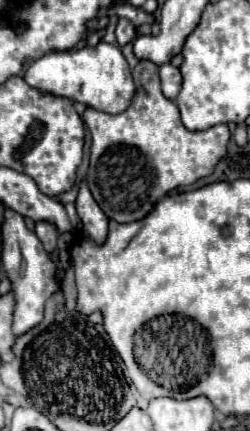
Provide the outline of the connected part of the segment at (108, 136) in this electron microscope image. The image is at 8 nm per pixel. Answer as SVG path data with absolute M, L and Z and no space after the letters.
M141 59L135 65L133 75L135 75L137 93L129 109L117 115L109 115L109 113L101 113L97 109L87 107L83 113L83 122L93 137L93 145L91 145L91 173L93 175L89 175L89 179L93 181L87 181L87 183L93 189L93 199L97 201L97 205L103 209L103 213L109 219L115 219L117 223L143 219L167 191L175 187L191 185L197 179L211 175L217 161L227 153L227 141L231 137L227 125L215 125L205 131L187 131L185 125L179 121L177 105L161 93L159 65L155 65L153 61Z

